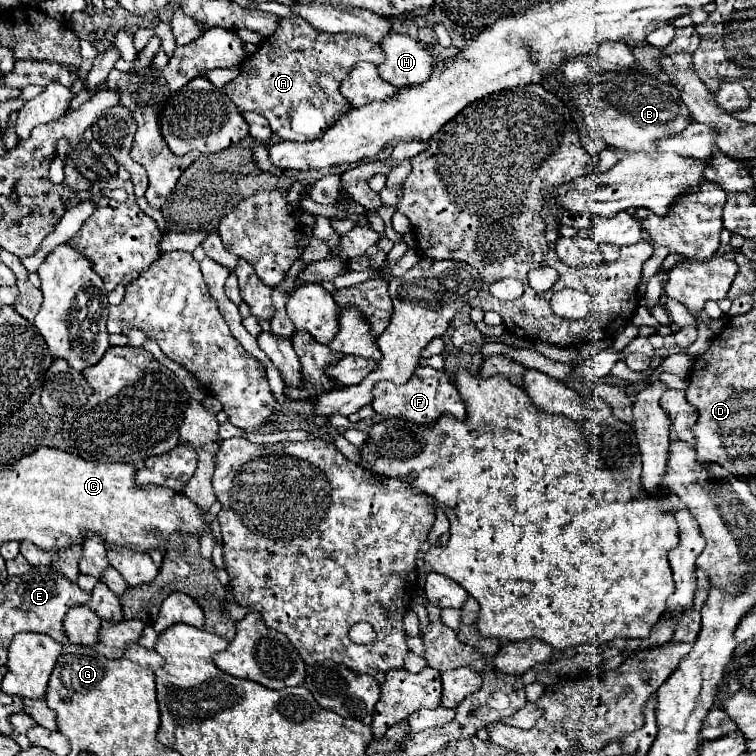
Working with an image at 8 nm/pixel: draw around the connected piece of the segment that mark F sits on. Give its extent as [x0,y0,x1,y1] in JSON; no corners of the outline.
[372,365,466,427]

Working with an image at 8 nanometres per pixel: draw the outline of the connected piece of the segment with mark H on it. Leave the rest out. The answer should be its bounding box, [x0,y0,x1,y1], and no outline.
[376,31,436,89]

